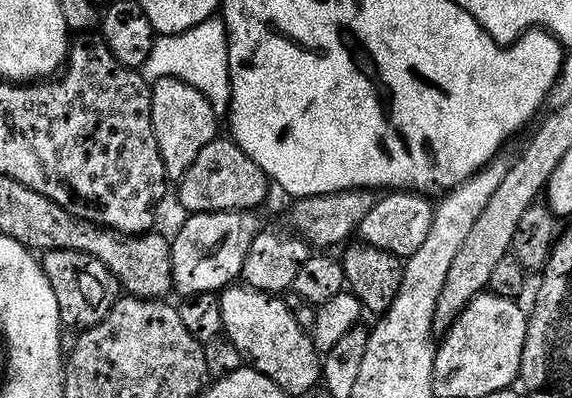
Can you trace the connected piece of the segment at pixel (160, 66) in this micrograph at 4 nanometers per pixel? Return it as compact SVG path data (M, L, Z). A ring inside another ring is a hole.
M212 18L187 32L160 35L141 71L151 82L170 76L183 79L196 87L217 113L223 114L231 107L230 49L231 41L227 34L226 23L222 19Z

